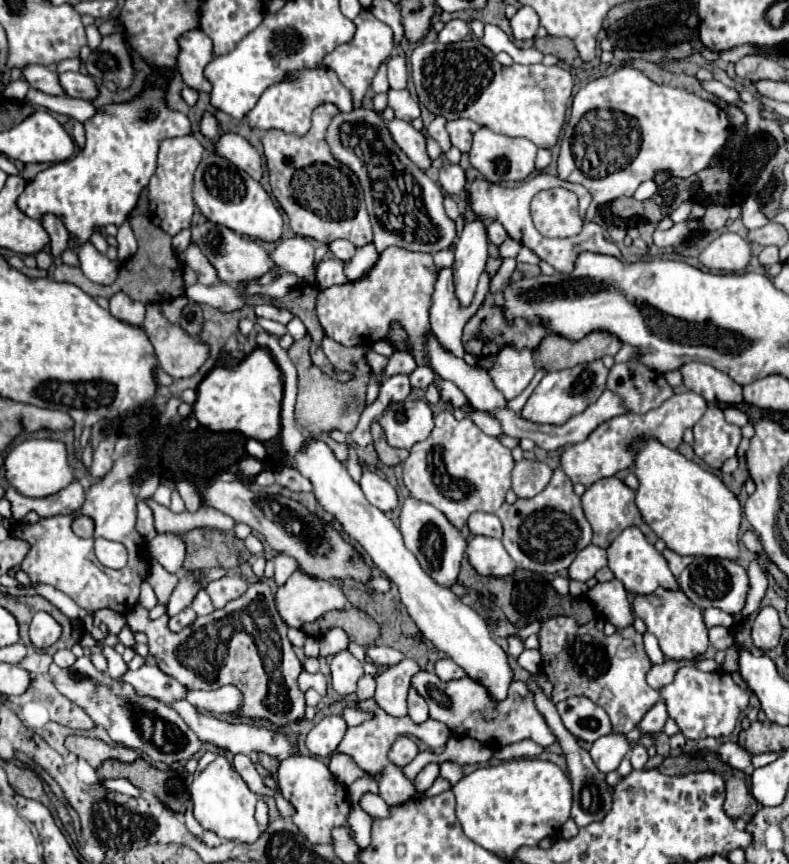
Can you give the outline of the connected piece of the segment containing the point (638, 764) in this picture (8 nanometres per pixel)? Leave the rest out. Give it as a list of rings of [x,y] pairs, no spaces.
[[[634,744],[634,748],[630,750],[630,762],[632,762],[632,768],[634,770],[642,770],[648,762],[648,752],[646,752],[646,746],[642,744]]]

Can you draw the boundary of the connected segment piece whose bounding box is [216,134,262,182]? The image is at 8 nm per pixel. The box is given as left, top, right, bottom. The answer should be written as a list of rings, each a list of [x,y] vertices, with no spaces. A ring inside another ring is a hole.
[[[222,134],[222,138],[216,142],[216,152],[260,182],[262,158],[258,150],[248,144],[248,140],[244,140],[238,134]]]

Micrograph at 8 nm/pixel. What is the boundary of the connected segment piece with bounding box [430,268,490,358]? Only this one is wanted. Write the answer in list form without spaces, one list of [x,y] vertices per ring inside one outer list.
[[[442,268],[438,274],[436,288],[432,294],[430,324],[432,324],[432,332],[436,334],[436,340],[440,342],[440,346],[444,346],[444,350],[452,350],[452,354],[456,354],[456,358],[464,358],[462,328],[470,320],[470,316],[478,310],[478,306],[482,304],[489,289],[489,282],[490,277],[483,272],[470,306],[460,306],[456,294],[454,294],[452,270]]]

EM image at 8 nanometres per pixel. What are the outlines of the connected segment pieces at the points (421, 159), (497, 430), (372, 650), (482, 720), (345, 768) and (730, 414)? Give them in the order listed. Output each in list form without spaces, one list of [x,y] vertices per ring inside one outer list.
[[[390,120],[388,122],[388,130],[394,138],[394,142],[400,146],[400,150],[416,164],[420,166],[420,170],[428,170],[432,166],[432,160],[428,158],[426,154],[426,142],[424,142],[424,136],[412,128],[410,122],[404,122],[404,120]]]
[[[470,412],[468,418],[472,418],[472,420],[476,422],[476,426],[478,426],[484,434],[488,434],[488,436],[494,436],[494,438],[504,436],[504,430],[502,430],[500,422],[496,422],[494,418],[488,418],[488,414],[484,414],[484,412]]]
[[[370,646],[366,654],[378,666],[396,666],[396,662],[404,660],[404,654],[400,654],[394,648],[388,648],[388,646]]]
[[[420,670],[418,674],[412,676],[410,686],[414,686],[416,692],[426,700],[430,708],[430,716],[444,722],[456,736],[470,736],[494,748],[502,748],[526,738],[534,740],[544,748],[556,742],[556,736],[548,728],[544,716],[536,710],[532,690],[528,690],[526,682],[518,682],[518,680],[512,682],[508,698],[502,702],[492,700],[488,690],[468,676],[460,680],[442,682],[436,674]]]
[[[334,754],[332,756],[332,760],[330,760],[330,764],[328,764],[328,768],[330,768],[330,772],[334,774],[334,778],[340,782],[340,784],[344,784],[344,786],[350,786],[354,780],[358,780],[358,778],[370,778],[364,770],[360,770],[348,756],[344,756],[344,754]]]
[[[728,406],[728,408],[724,408],[724,416],[726,416],[726,420],[728,420],[730,424],[736,424],[736,426],[744,426],[744,424],[748,424],[748,418],[746,418],[746,414],[744,414],[742,410],[734,408],[734,406]]]

